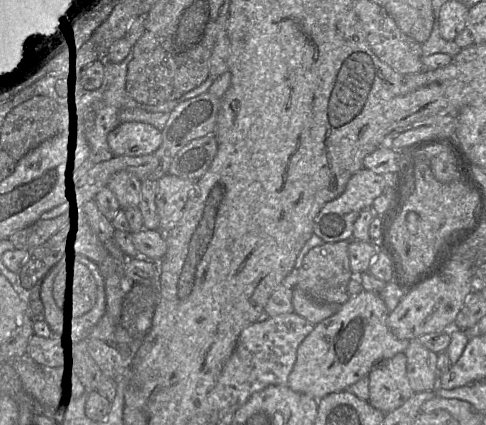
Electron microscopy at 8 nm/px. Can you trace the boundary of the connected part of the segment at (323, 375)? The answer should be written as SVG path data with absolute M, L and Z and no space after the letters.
M362 290L341 305L338 312L315 325L313 331L301 342L297 358L288 378L288 386L295 392L320 400L328 394L347 390L365 376L381 361L405 352L410 340L396 338L387 325L389 311L376 292Z

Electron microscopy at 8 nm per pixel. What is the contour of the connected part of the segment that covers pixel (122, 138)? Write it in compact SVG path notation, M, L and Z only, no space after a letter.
M124 122L108 136L113 155L142 156L156 151L162 143L162 131L144 122Z

